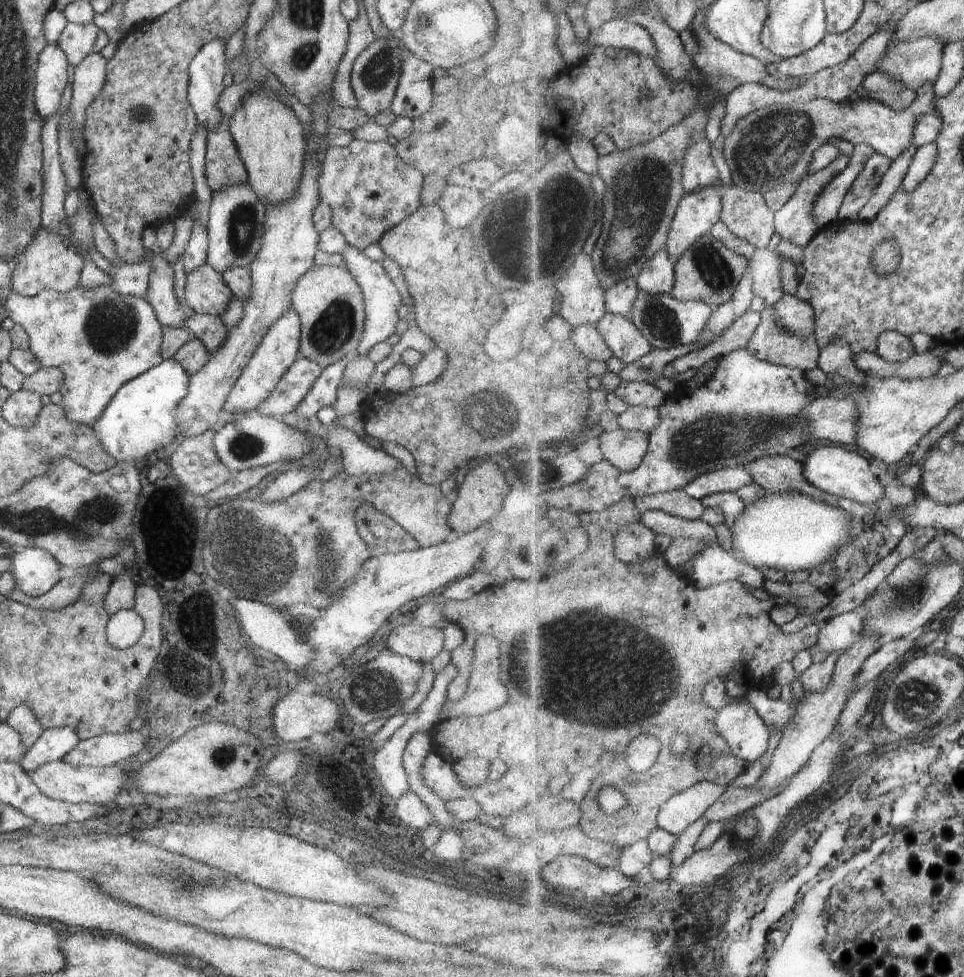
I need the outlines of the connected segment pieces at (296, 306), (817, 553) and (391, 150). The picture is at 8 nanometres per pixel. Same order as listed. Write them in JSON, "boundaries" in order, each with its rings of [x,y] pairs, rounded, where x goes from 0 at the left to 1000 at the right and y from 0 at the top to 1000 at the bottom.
{"boundaries":[[[[326,271],[310,289],[307,289],[303,297],[302,313],[305,319],[311,323],[311,360],[312,365],[324,368],[333,377],[353,371],[357,364],[369,363],[379,335],[379,309],[376,296],[369,289],[366,280],[363,280],[356,272]]],[[[797,503],[786,514],[775,516],[763,538],[757,541],[760,567],[784,581],[840,583],[842,586],[884,555],[884,536],[886,528],[869,518],[830,504]]],[[[367,142],[361,149],[341,150],[337,154],[337,161],[330,184],[330,201],[332,207],[344,214],[345,232],[357,240],[362,251],[377,257],[385,250],[393,250],[394,245],[407,233],[427,221],[437,207],[435,204],[439,189],[439,178],[428,170],[423,170],[413,162],[410,150],[402,144],[380,145]]]]}

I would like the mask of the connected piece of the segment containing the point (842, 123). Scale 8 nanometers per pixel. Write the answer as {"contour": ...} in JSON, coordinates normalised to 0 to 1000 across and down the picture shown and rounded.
{"contour":[[[961,86],[956,88],[952,94],[952,102],[946,106],[946,111],[942,113],[927,113],[909,102],[901,97],[888,97],[884,101],[877,104],[863,104],[863,102],[846,101],[842,104],[826,104],[823,106],[814,105],[809,107],[797,108],[790,111],[778,119],[774,119],[772,123],[766,125],[766,131],[759,135],[759,139],[754,141],[753,146],[753,164],[761,176],[761,186],[768,192],[776,194],[776,197],[788,197],[795,199],[799,194],[803,194],[805,190],[817,188],[817,186],[828,186],[838,180],[838,174],[842,170],[844,158],[855,149],[861,147],[862,141],[868,141],[884,146],[887,150],[894,147],[906,149],[911,157],[921,160],[926,165],[932,164],[944,149],[948,142],[948,133],[950,133],[950,125],[954,119],[959,119],[961,115],[971,113],[970,87]]]}

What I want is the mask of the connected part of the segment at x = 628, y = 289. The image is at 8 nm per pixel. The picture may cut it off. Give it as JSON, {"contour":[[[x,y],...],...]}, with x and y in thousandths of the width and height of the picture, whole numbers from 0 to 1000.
{"contour":[[[661,285],[647,286],[647,289],[641,289],[641,293],[631,295],[629,307],[632,319],[643,321],[651,328],[658,328],[656,319],[658,319],[658,311],[664,303],[664,298],[665,295]]]}

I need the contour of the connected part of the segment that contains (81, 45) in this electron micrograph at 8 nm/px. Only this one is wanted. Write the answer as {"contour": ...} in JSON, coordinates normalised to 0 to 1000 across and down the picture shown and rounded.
{"contour":[[[91,23],[91,25],[71,24],[66,28],[58,44],[68,56],[73,68],[79,70],[91,55],[98,53],[102,33],[104,30],[98,23]]]}

